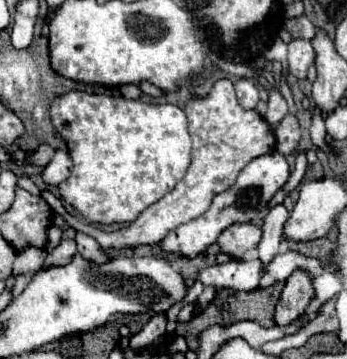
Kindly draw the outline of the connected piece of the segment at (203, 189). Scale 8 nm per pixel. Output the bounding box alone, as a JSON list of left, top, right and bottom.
[41,79,275,251]

